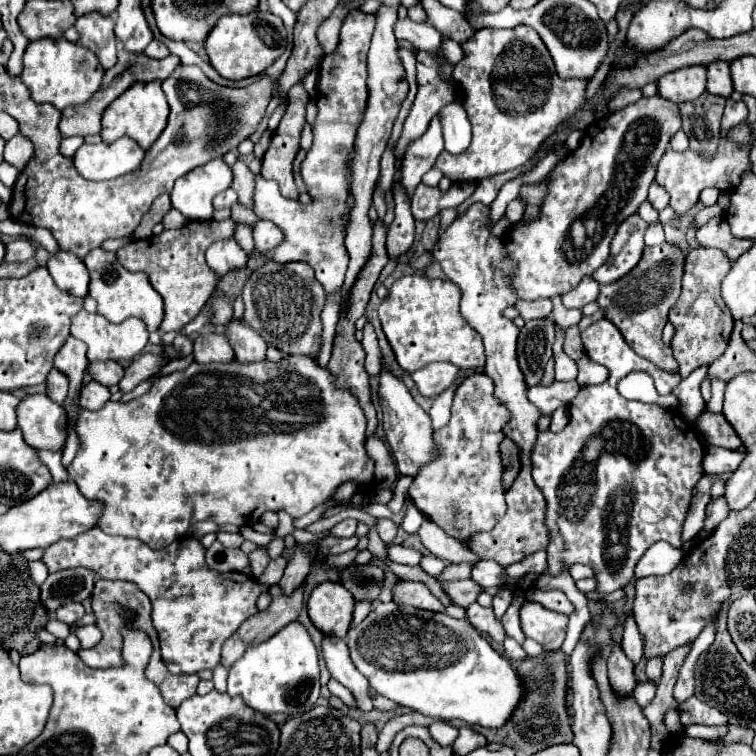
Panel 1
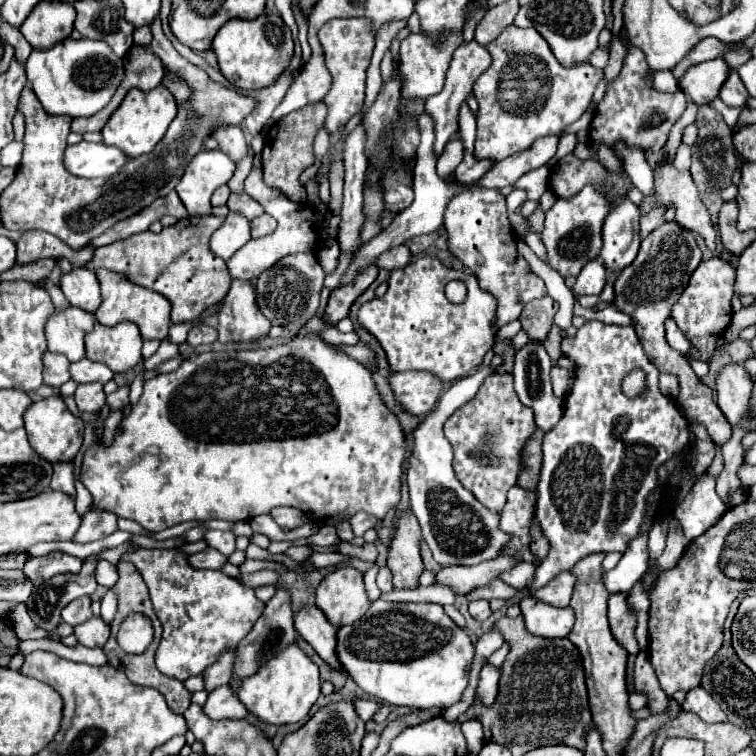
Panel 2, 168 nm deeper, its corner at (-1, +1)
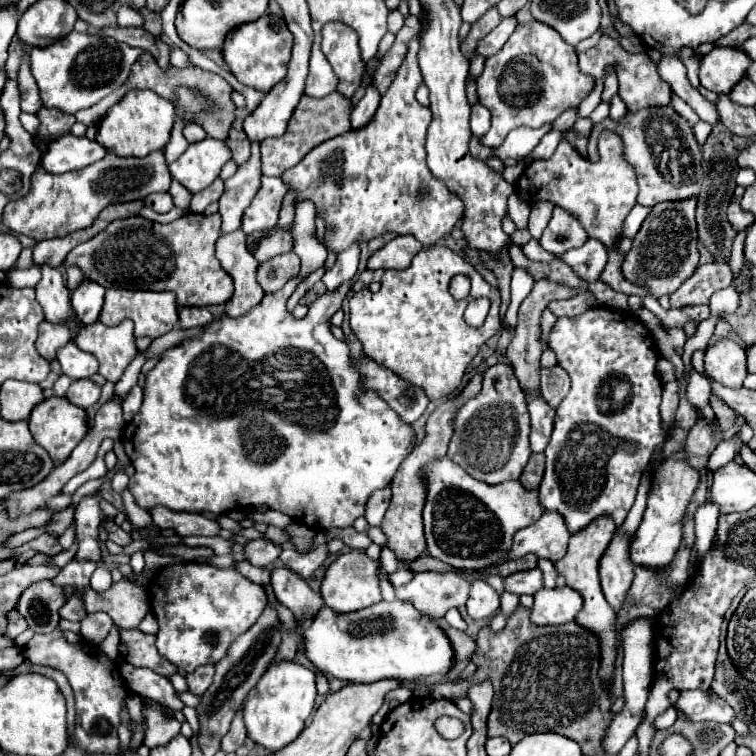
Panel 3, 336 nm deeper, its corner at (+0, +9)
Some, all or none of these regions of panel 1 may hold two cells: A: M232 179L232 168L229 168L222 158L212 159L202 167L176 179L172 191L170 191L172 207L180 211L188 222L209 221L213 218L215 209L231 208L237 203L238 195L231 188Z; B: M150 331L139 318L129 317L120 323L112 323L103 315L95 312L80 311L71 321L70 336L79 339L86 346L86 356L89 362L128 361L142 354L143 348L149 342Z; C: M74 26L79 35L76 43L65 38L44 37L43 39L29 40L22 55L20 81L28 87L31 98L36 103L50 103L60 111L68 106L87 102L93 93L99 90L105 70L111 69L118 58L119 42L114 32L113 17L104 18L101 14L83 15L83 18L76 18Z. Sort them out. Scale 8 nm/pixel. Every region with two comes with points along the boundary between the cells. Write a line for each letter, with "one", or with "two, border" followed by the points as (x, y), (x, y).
A: two, border (230, 188), (221, 191), (211, 201), (214, 209)
B: one
C: two, border (76, 43), (90, 50), (104, 70)

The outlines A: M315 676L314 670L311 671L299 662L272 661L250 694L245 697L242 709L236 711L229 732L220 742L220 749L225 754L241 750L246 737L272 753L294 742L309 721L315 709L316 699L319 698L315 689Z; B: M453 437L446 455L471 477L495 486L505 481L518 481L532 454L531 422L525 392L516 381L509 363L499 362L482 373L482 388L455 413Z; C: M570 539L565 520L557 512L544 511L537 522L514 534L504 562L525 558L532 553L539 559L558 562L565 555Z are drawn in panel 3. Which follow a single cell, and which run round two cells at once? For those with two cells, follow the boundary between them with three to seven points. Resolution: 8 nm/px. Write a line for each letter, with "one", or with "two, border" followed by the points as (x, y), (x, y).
A: two, border (242, 709), (242, 720), (248, 736)
B: one
C: one

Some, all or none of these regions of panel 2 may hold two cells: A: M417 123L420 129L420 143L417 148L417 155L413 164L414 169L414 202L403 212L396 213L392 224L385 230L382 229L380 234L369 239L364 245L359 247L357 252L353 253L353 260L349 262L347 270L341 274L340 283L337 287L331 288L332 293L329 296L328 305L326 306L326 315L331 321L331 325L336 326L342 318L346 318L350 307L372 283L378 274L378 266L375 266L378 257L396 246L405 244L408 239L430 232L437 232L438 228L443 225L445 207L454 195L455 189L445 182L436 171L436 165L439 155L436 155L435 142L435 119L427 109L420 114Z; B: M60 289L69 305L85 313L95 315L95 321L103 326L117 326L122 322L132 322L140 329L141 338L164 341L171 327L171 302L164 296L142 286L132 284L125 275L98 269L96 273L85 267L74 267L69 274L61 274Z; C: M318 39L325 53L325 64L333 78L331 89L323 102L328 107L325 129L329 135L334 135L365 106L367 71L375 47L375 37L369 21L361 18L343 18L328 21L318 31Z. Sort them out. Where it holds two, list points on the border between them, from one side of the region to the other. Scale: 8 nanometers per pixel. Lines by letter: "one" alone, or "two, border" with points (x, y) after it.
A: two, border (374, 265), (372, 264), (366, 268), (349, 284), (337, 287)
B: two, border (96, 273), (95, 276), (102, 301), (95, 314)
C: one

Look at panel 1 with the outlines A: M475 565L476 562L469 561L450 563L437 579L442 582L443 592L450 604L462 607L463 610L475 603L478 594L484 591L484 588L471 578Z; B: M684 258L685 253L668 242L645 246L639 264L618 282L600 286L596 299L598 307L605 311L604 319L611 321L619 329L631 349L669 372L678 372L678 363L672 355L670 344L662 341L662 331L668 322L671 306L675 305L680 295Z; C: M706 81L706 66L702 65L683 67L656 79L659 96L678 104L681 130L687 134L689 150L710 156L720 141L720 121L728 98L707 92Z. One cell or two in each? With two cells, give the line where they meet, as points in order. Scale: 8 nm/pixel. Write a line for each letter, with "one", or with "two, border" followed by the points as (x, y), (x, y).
A: two, border (470, 578), (451, 579), (442, 582)
B: one
C: two, border (705, 91), (697, 98), (678, 104)

